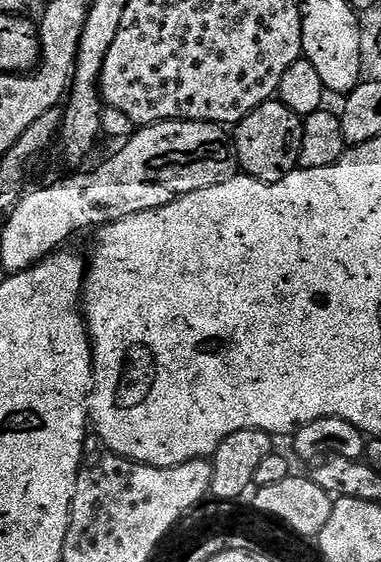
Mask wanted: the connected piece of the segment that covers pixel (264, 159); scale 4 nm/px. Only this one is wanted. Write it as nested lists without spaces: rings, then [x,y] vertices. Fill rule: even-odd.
[[[278,100],[263,102],[234,127],[234,145],[239,169],[263,182],[277,182],[300,166],[302,132],[301,115],[290,112]]]

